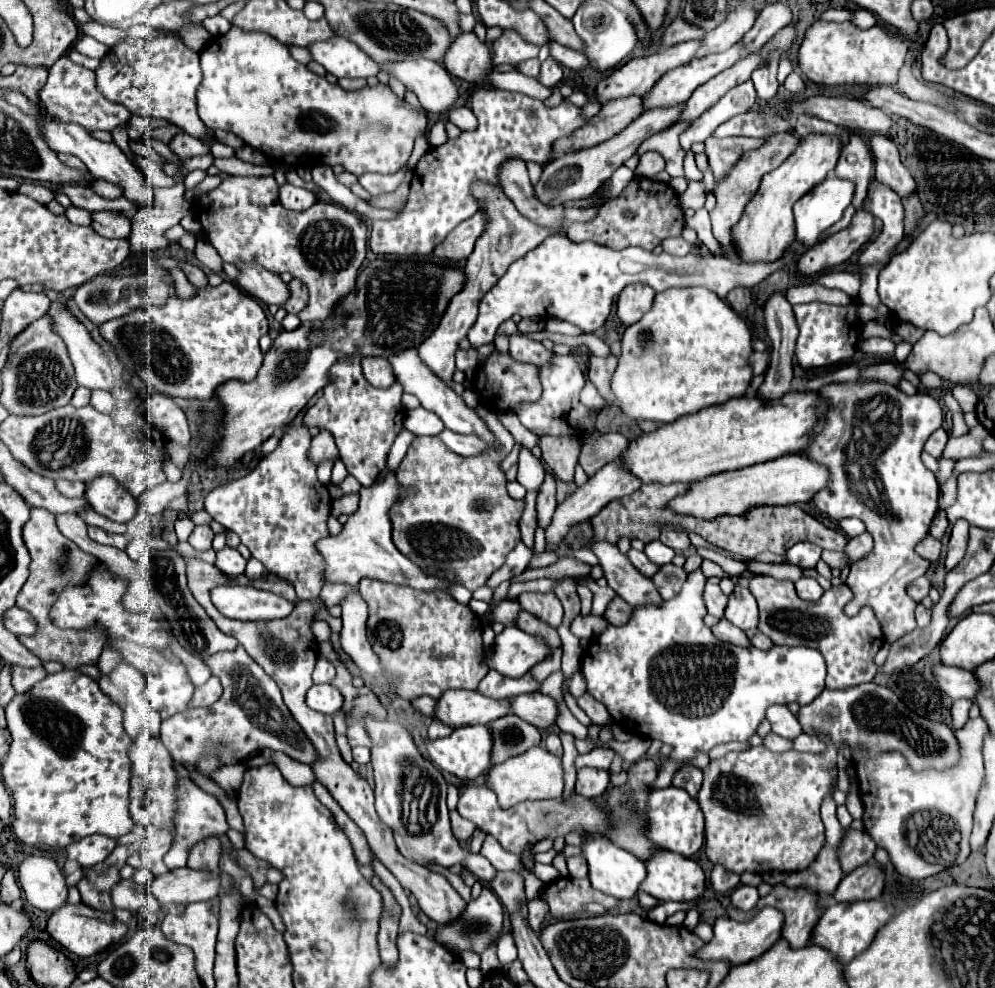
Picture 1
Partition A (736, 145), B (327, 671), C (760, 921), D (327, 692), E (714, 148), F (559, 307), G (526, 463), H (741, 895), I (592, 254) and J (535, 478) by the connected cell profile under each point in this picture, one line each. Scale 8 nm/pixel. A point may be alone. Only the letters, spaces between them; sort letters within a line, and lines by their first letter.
A E
B
C
D
F I
G J
H

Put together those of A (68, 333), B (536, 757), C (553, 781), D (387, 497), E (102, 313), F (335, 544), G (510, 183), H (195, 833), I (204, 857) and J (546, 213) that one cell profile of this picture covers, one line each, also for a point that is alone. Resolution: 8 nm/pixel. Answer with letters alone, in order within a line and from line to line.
A
B C
D F
E
G J
H
I

